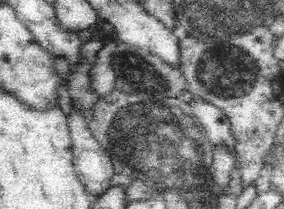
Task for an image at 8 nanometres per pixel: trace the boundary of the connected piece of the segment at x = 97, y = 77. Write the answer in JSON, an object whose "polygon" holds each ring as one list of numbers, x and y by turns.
{"polygon":[[107,42,97,52,97,59,88,73,88,86,98,96,98,99,108,95,116,87,116,72,114,72,112,57,116,42]]}

